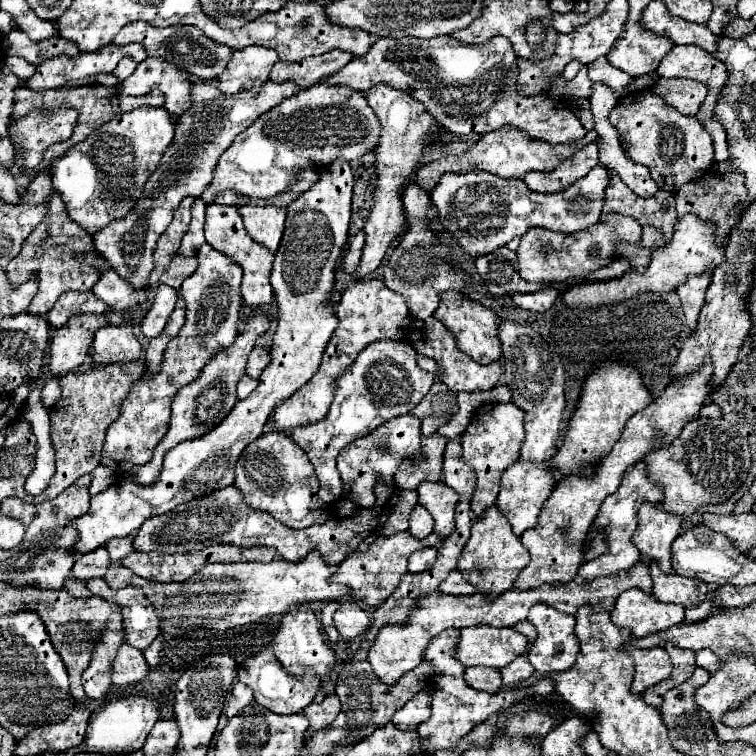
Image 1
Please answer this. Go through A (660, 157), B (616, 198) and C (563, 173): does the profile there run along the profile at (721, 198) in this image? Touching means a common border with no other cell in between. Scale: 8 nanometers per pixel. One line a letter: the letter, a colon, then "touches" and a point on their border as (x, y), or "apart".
A: touches (684, 184)
B: touches (675, 206)
C: apart

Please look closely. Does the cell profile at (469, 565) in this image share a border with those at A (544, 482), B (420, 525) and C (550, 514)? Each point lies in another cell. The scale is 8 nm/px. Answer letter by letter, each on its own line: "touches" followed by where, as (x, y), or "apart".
A: touches (507, 521)
B: apart
C: touches (526, 564)

